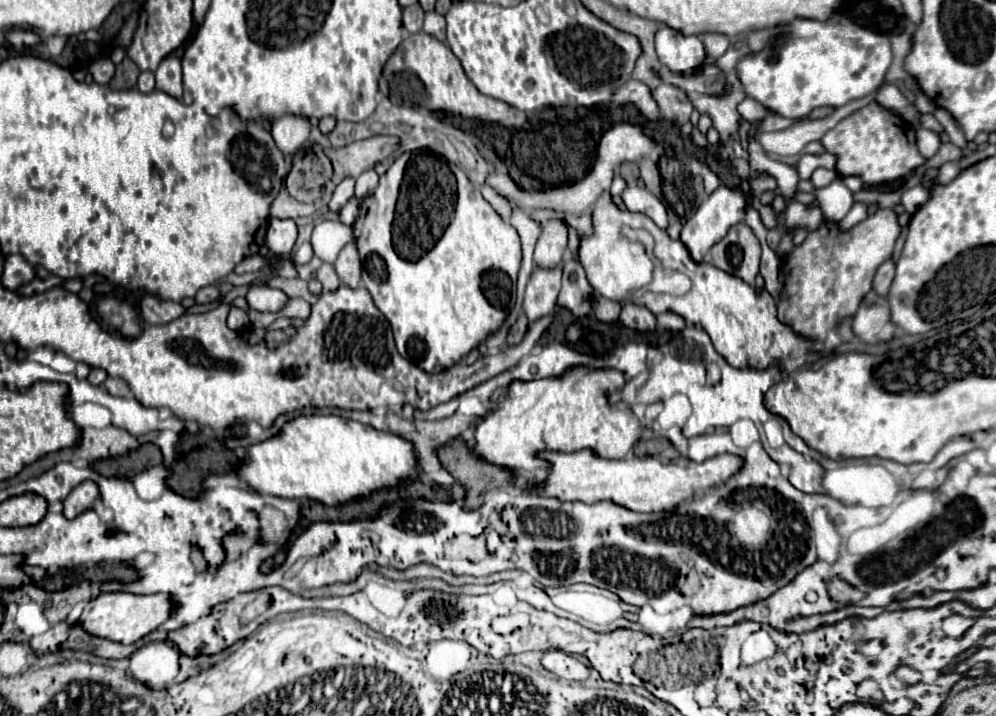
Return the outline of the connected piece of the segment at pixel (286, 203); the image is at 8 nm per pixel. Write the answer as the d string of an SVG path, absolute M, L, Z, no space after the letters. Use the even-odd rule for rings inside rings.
M281 188L279 196L271 204L271 218L299 218L299 216L311 216L313 212L315 210L311 206L293 200L285 188Z

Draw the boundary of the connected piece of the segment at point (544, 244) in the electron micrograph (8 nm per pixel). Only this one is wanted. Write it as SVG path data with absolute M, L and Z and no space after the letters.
M553 218L545 222L535 248L535 264L541 268L557 266L567 248L567 236L569 236L569 228L563 218Z

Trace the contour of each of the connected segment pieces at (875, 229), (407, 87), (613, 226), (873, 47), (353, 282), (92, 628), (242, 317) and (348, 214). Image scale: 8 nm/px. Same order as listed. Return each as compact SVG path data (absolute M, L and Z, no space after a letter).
M891 208L875 210L849 230L841 230L839 224L831 220L811 230L803 244L795 246L783 262L785 286L777 304L779 320L789 324L797 334L823 342L839 320L857 312L859 302L871 290L875 270L891 258L899 232L897 214Z
M411 34L405 38L395 54L387 60L381 80L379 80L379 90L397 106L423 106L427 110L441 110L449 114L459 114L463 118L475 118L483 122L497 122L509 128L525 128L527 126L527 116L525 112L495 100L491 96L481 94L473 82L465 76L461 62L457 56L447 48L443 42L429 34Z
M595 202L593 206L593 226L595 234L591 238L583 236L579 248L579 260L587 272L591 286L605 298L623 302L623 298L631 298L631 292L645 290L647 284L653 280L655 270L655 256L651 256L641 242L631 242L621 234L623 226L629 226L631 212L621 212L613 204Z
M797 18L789 24L775 26L771 30L771 38L761 52L751 52L739 60L735 66L737 76L745 94L767 110L783 116L783 118L805 118L811 110L819 106L845 106L851 100L865 98L875 94L885 84L885 74L891 66L893 52L887 36L861 28L847 18L829 18L825 22Z
M351 242L347 244L337 260L335 260L335 270L339 274L339 278L351 286L351 288L357 288L359 286L359 280L361 280L361 260L359 260L359 254L357 254L357 246Z
M107 592L99 594L89 602L89 606L81 616L81 624L93 636L109 638L121 644L133 644L143 636L147 636L149 632L153 632L159 624L167 622L171 618L171 612L173 612L173 598L169 594L143 596L131 592Z
M231 306L231 310L229 310L229 328L233 328L233 330L245 330L247 326L251 326L247 312Z
M351 198L351 200L341 208L341 212L339 212L339 220L341 220L343 224L351 226L351 224L355 222L357 214L359 214L359 200L357 200L357 198Z

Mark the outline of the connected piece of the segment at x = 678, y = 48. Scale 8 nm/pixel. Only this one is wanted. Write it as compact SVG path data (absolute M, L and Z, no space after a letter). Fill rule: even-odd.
M659 26L655 34L655 46L659 60L673 72L683 72L685 76L701 68L705 50L699 36L685 36L669 26Z

